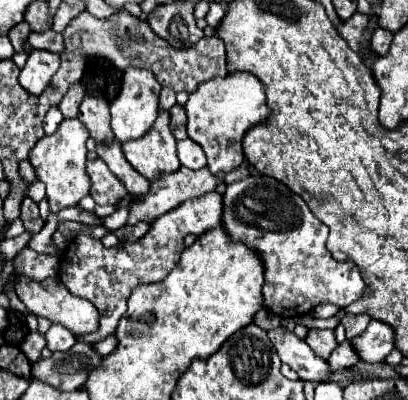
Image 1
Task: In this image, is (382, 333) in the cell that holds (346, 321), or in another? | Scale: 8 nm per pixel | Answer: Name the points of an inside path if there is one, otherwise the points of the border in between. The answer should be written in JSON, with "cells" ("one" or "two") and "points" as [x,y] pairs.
{"cells":"two","points":[[351,341],[366,330],[372,319]]}

